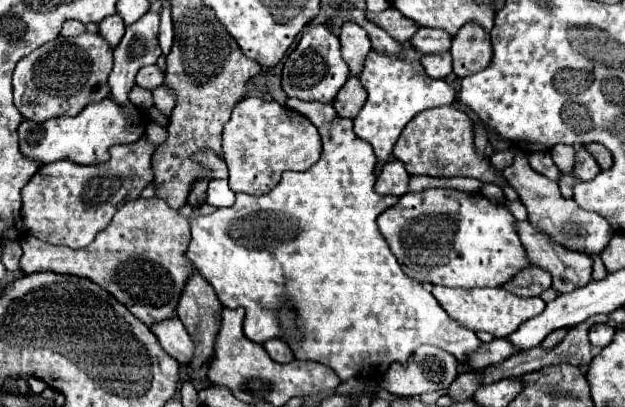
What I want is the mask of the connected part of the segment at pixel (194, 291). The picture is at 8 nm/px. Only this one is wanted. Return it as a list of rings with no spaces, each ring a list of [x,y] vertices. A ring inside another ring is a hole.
[[[192,274],[184,286],[184,292],[180,296],[180,302],[178,302],[178,308],[176,308],[176,314],[180,318],[180,322],[184,324],[184,328],[188,330],[190,338],[194,340],[194,346],[196,346],[196,352],[194,352],[194,360],[190,364],[190,368],[200,368],[202,364],[206,364],[212,354],[214,354],[214,344],[216,344],[216,336],[218,336],[218,330],[220,330],[220,310],[222,310],[222,304],[220,300],[216,298],[216,294],[212,292],[212,286],[208,286],[208,282],[200,276],[200,274]]]

